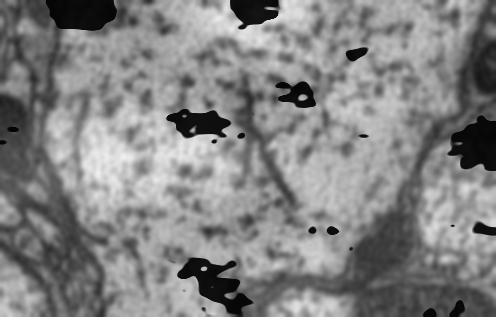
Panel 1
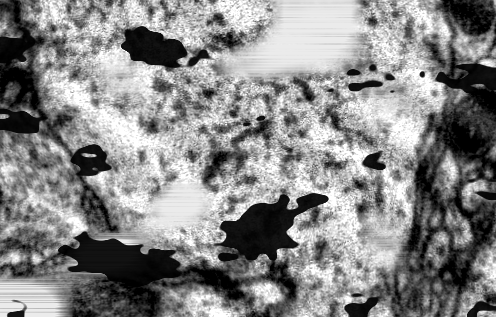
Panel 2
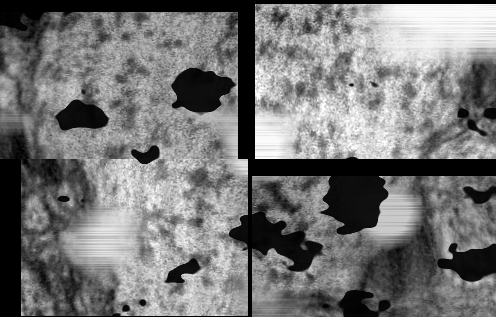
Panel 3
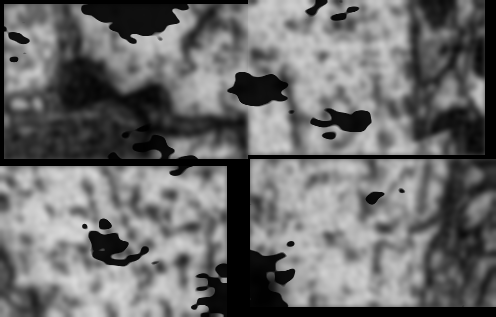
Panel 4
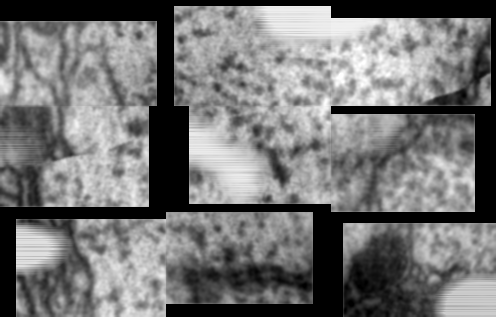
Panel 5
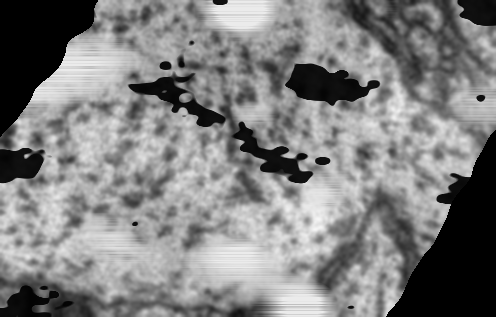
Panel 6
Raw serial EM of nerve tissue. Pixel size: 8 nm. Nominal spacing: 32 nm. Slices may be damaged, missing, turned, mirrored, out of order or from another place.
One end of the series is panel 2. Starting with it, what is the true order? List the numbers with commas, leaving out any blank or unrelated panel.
2, 6, 5, 3, 1, 4

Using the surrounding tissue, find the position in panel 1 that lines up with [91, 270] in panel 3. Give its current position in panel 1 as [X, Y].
[79, 263]

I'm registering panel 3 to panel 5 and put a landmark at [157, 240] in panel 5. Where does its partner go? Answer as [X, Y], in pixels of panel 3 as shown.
[173, 235]

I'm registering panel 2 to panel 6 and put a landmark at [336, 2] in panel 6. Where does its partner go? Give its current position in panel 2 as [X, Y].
[422, 147]

